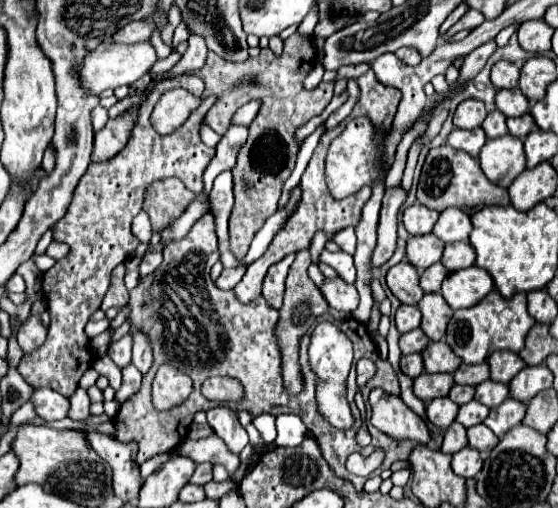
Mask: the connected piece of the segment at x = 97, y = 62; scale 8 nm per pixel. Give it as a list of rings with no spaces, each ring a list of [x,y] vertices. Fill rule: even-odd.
[[[149,41],[133,43],[133,45],[101,43],[101,47],[97,47],[95,51],[91,51],[85,57],[85,63],[79,69],[79,75],[81,75],[83,87],[89,89],[89,91],[93,91],[95,95],[99,95],[105,89],[115,89],[119,85],[131,85],[131,83],[135,83],[145,73],[149,73],[149,69],[153,67],[155,61],[157,61],[157,53],[155,53],[155,49],[153,49],[153,45]]]

